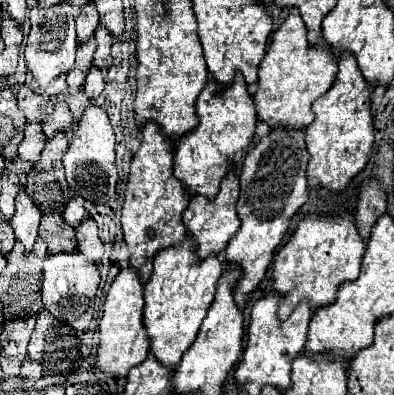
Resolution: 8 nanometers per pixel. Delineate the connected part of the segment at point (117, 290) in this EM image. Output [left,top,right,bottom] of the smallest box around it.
[96,268,150,378]

